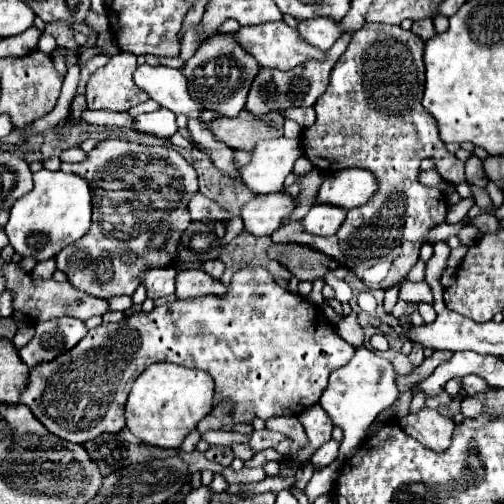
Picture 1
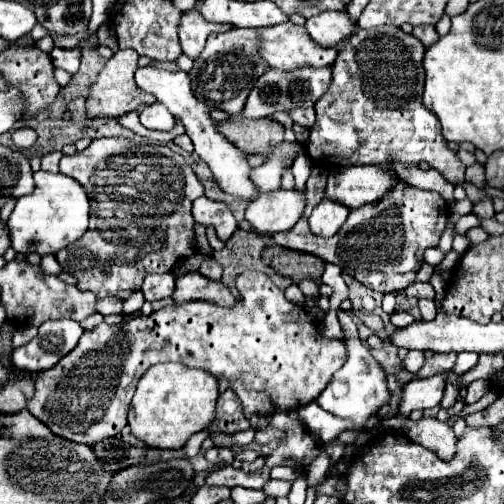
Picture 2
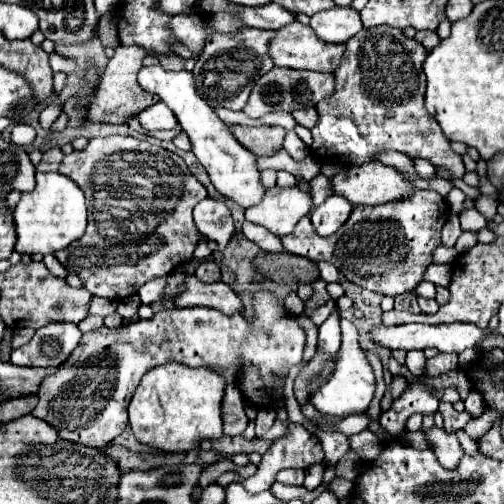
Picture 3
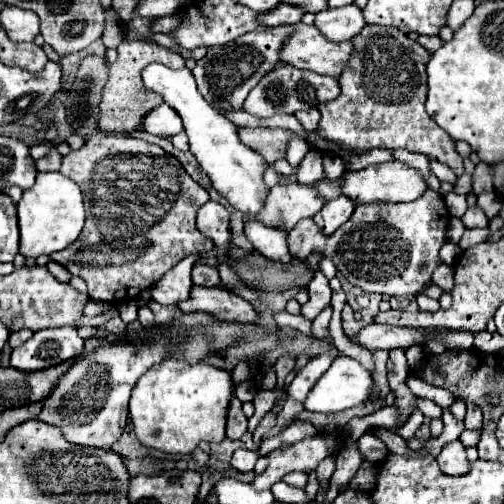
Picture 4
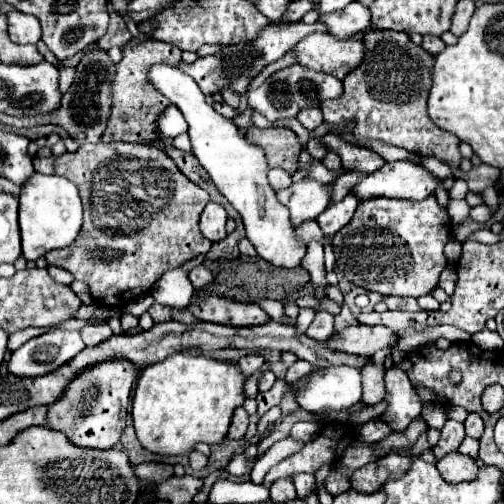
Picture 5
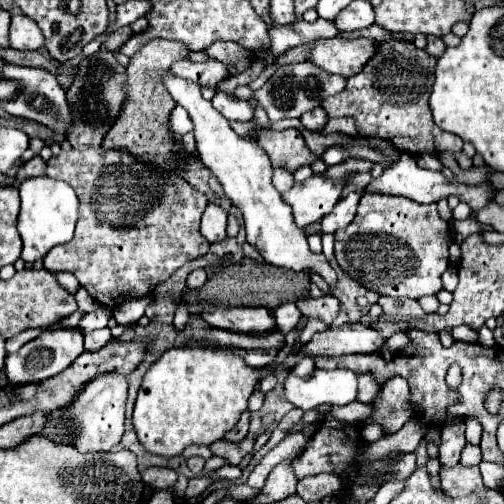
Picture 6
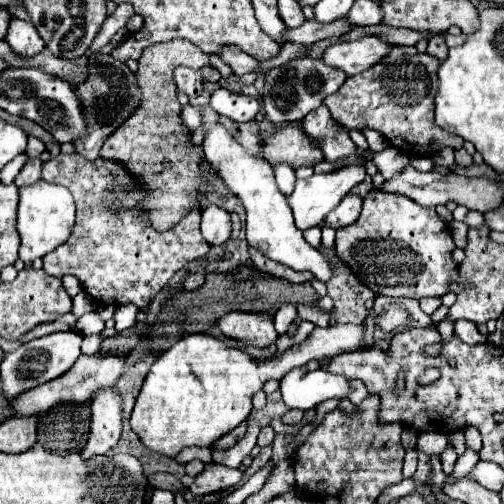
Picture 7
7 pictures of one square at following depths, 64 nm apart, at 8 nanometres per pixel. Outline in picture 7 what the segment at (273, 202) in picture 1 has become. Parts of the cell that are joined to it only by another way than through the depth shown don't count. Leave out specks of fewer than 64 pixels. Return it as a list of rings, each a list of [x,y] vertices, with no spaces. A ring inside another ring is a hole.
[[[352,164],[352,166],[344,166],[336,172],[330,172],[330,174],[314,174],[306,180],[298,180],[296,182],[296,188],[294,192],[288,196],[288,204],[294,212],[294,218],[296,218],[296,226],[300,230],[306,230],[306,228],[312,228],[312,226],[320,226],[326,218],[326,214],[330,214],[338,202],[358,184],[362,182],[366,176],[366,170],[364,170],[364,164]]]

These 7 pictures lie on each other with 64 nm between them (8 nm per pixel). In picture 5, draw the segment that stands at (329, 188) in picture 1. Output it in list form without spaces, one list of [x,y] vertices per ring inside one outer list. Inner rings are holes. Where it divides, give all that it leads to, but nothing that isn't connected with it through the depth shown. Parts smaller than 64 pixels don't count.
[[[408,160],[386,162],[380,170],[366,174],[352,188],[358,200],[372,198],[400,198],[400,200],[424,200],[434,194],[436,176],[426,168]]]

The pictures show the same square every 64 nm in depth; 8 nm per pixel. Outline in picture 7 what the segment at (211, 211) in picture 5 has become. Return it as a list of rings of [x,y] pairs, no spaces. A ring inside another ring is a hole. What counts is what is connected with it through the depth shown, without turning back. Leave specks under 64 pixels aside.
[[[218,206],[202,210],[202,236],[208,244],[224,244],[230,238],[230,214]]]

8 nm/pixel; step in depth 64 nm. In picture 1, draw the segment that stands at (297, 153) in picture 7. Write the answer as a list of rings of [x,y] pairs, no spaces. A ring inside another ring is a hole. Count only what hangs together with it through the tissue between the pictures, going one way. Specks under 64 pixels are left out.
[[[242,110],[236,118],[214,118],[212,122],[208,122],[208,130],[216,136],[216,140],[228,144],[230,148],[250,152],[260,140],[280,138],[282,124],[284,116],[278,110],[264,116],[252,116],[248,110]]]

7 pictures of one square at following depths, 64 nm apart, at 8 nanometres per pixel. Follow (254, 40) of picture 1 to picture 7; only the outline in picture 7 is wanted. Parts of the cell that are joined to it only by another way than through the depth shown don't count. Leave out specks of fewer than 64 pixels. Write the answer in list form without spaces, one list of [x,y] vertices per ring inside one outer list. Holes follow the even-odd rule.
[[[366,36],[360,40],[336,42],[328,46],[322,54],[322,60],[330,68],[338,68],[346,76],[352,76],[352,74],[360,74],[368,70],[370,66],[374,66],[376,60],[380,60],[380,56],[384,56],[384,52],[388,50],[390,50],[388,42],[376,36]]]

